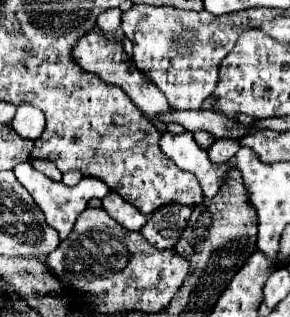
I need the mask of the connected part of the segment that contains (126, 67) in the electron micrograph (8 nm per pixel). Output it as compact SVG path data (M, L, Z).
M94 28L92 32L88 32L84 38L80 38L76 42L72 56L84 70L98 74L108 84L120 86L130 96L130 100L140 108L140 112L146 114L146 118L156 120L156 114L168 114L168 110L172 110L172 106L168 106L168 100L164 98L164 94L160 94L160 90L150 80L146 80L144 74L140 74L140 70L136 70L134 62L124 52L122 44L102 36L102 32L98 28Z

